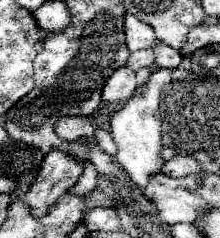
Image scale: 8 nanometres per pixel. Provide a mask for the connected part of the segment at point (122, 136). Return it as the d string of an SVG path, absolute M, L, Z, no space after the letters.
M159 69L159 71L153 71L151 77L141 83L135 93L125 101L125 105L115 111L111 115L111 121L109 121L109 131L111 131L111 137L117 145L117 153L115 153L115 159L117 163L127 171L127 175L131 177L131 181L137 185L137 187L145 187L147 185L147 179L153 175L153 173L159 173L161 171L161 165L165 163L161 157L159 157L159 151L161 151L161 115L159 115L159 95L163 91L163 87L171 81L171 73L167 69Z

